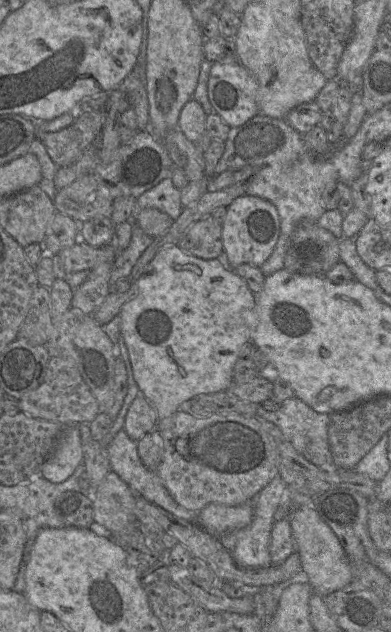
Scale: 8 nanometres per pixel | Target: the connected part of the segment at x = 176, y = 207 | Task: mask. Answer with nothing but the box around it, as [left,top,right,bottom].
[128,177,184,224]

